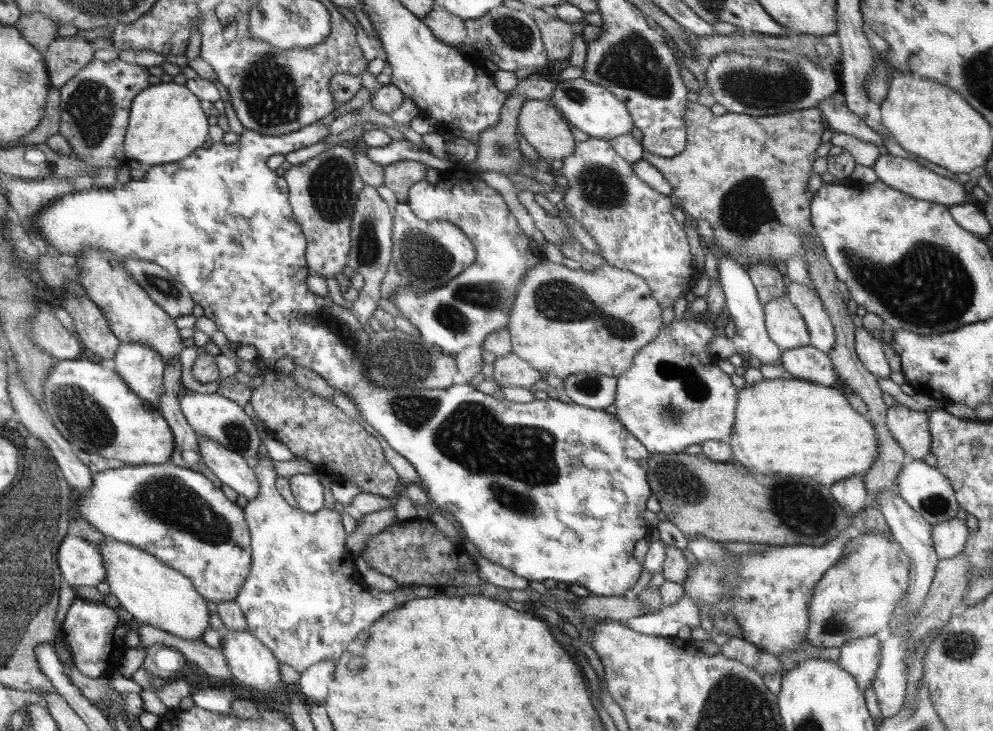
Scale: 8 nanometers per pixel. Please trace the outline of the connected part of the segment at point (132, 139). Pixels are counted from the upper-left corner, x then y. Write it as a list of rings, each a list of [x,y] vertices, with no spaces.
[[[171,81],[150,85],[132,101],[125,151],[130,161],[138,161],[143,166],[178,162],[206,142],[208,126],[208,116],[200,108],[200,100],[186,84]]]

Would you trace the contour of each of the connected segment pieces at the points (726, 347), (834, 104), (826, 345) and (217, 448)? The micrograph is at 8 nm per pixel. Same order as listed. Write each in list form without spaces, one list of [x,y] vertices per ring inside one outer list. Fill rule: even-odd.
[[[718,253],[718,273],[722,291],[725,296],[725,308],[731,314],[736,326],[736,334],[733,338],[720,338],[713,341],[712,351],[720,356],[720,359],[728,359],[734,354],[741,355],[744,359],[751,356],[758,358],[761,364],[778,366],[781,363],[782,350],[773,342],[768,335],[765,325],[765,310],[762,301],[758,298],[758,291],[751,282],[747,271],[742,268],[742,261],[733,256]]]
[[[835,92],[830,98],[818,104],[816,108],[823,112],[823,117],[828,120],[832,131],[850,134],[850,136],[855,136],[878,147],[884,144],[884,136],[882,134],[866,125],[862,117],[858,117],[854,111],[848,109],[844,93]]]
[[[793,281],[790,282],[786,295],[803,313],[810,330],[811,346],[830,354],[836,343],[836,334],[820,296],[815,290]]]
[[[206,435],[198,436],[198,444],[204,464],[216,478],[246,497],[248,502],[259,498],[260,484],[255,476],[253,463],[247,461],[239,452],[224,447]]]

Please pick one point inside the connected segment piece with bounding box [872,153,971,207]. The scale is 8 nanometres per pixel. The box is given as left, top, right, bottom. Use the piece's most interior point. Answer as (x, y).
(909, 176)

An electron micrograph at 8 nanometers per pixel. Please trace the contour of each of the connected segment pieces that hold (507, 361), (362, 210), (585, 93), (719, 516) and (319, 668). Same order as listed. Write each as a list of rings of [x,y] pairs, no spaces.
[[[514,354],[502,356],[493,362],[493,378],[500,387],[521,386],[531,388],[545,376],[532,365]]]
[[[368,185],[358,192],[358,201],[354,205],[352,216],[352,250],[348,253],[348,266],[358,272],[365,280],[358,299],[350,302],[350,308],[361,321],[367,322],[378,308],[380,285],[386,275],[392,256],[393,211],[382,200],[375,187]]]
[[[576,77],[567,81],[560,80],[553,95],[556,108],[559,108],[560,112],[563,112],[576,128],[584,131],[590,137],[612,140],[635,131],[634,117],[627,104],[603,85],[594,84],[584,77]]]
[[[651,453],[648,481],[661,505],[661,511],[687,537],[708,537],[716,542],[752,542],[752,544],[825,545],[841,536],[850,525],[850,517],[842,505],[834,502],[828,486],[822,486],[806,476],[782,474],[750,474],[742,464],[721,463],[700,453]]]
[[[322,660],[301,673],[300,681],[294,687],[308,704],[325,704],[330,685],[333,683],[336,662]]]

